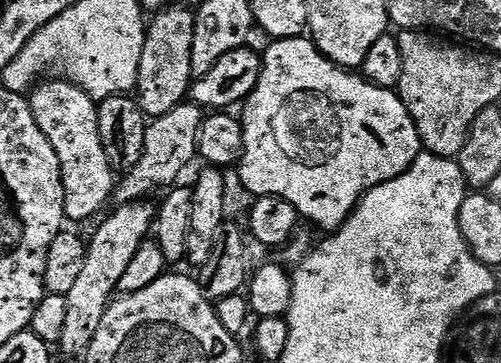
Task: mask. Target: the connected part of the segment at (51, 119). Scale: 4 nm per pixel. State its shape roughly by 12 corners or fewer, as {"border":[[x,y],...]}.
{"border":[[71,81],[28,95],[59,156],[66,219],[115,194],[98,103]]}

